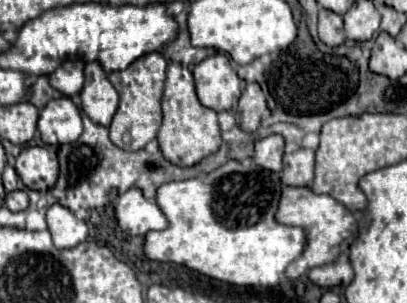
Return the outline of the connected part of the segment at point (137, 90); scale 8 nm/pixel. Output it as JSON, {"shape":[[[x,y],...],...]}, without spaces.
{"shape":[[[150,52],[138,60],[134,60],[126,70],[108,74],[110,82],[120,94],[120,106],[110,124],[110,138],[118,148],[124,150],[142,150],[150,140],[156,138],[156,132],[162,124],[162,90],[166,78],[168,60],[160,52]]]}

